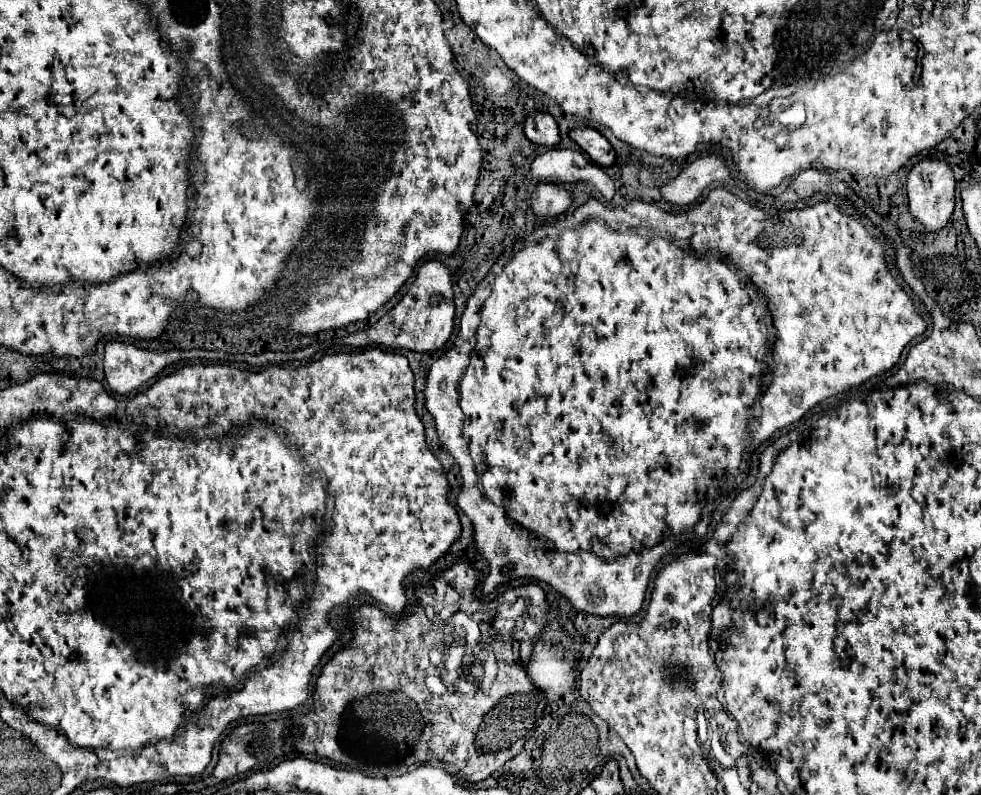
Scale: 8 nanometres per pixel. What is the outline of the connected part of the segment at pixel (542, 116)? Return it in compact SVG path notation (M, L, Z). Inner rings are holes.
M536 113L528 115L524 123L526 137L536 143L536 145L546 145L546 147L556 147L560 143L560 131L552 115L548 113Z

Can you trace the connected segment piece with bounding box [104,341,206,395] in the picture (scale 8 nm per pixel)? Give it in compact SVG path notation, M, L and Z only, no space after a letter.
M108 341L104 347L104 373L106 373L106 381L110 385L112 391L116 391L118 395L128 395L134 389L138 389L140 385L148 383L152 377L156 377L166 365L178 363L178 361L200 361L204 359L206 353L204 351L144 351L138 349L130 343L120 343L120 341Z

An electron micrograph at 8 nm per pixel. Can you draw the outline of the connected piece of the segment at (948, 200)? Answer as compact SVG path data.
M922 159L912 167L908 175L908 203L910 203L912 217L932 233L940 231L952 217L954 191L956 191L956 179L952 175L952 169L942 161Z

